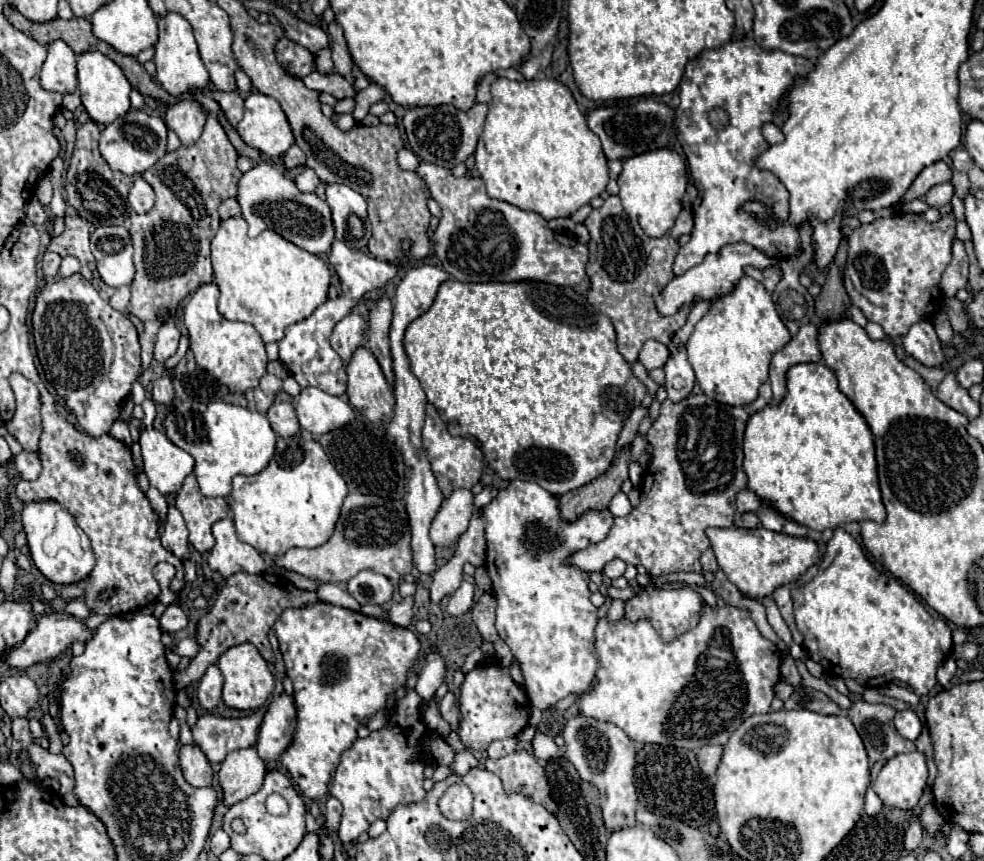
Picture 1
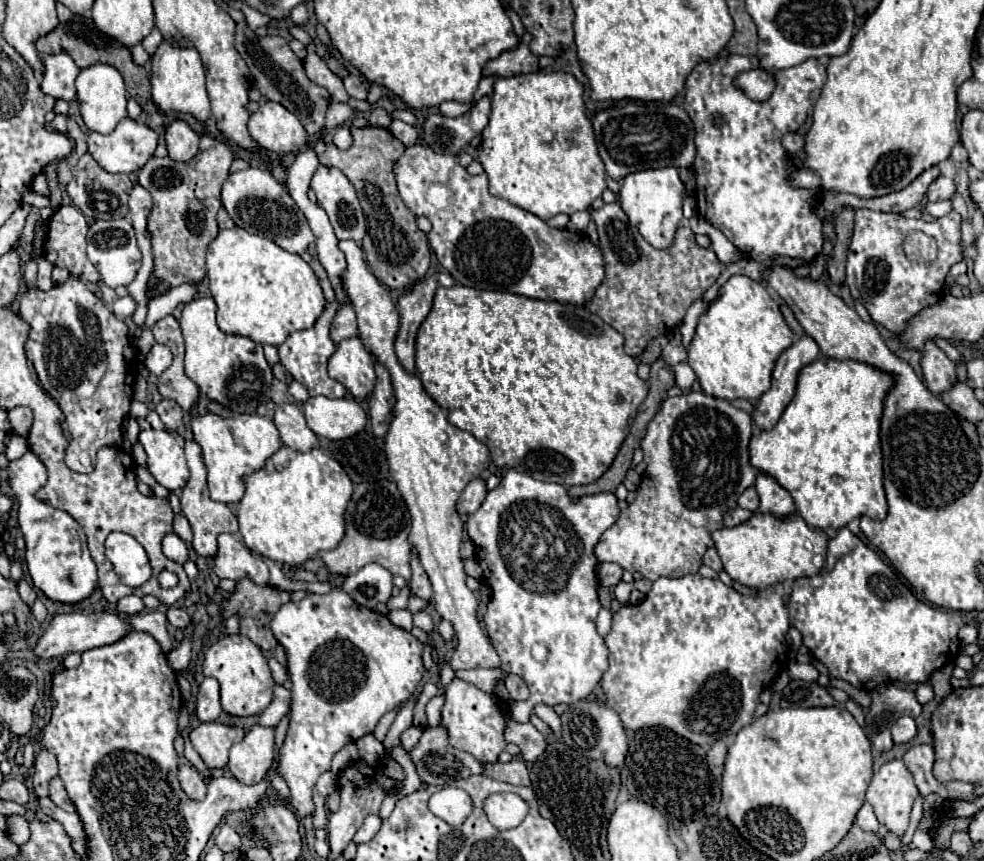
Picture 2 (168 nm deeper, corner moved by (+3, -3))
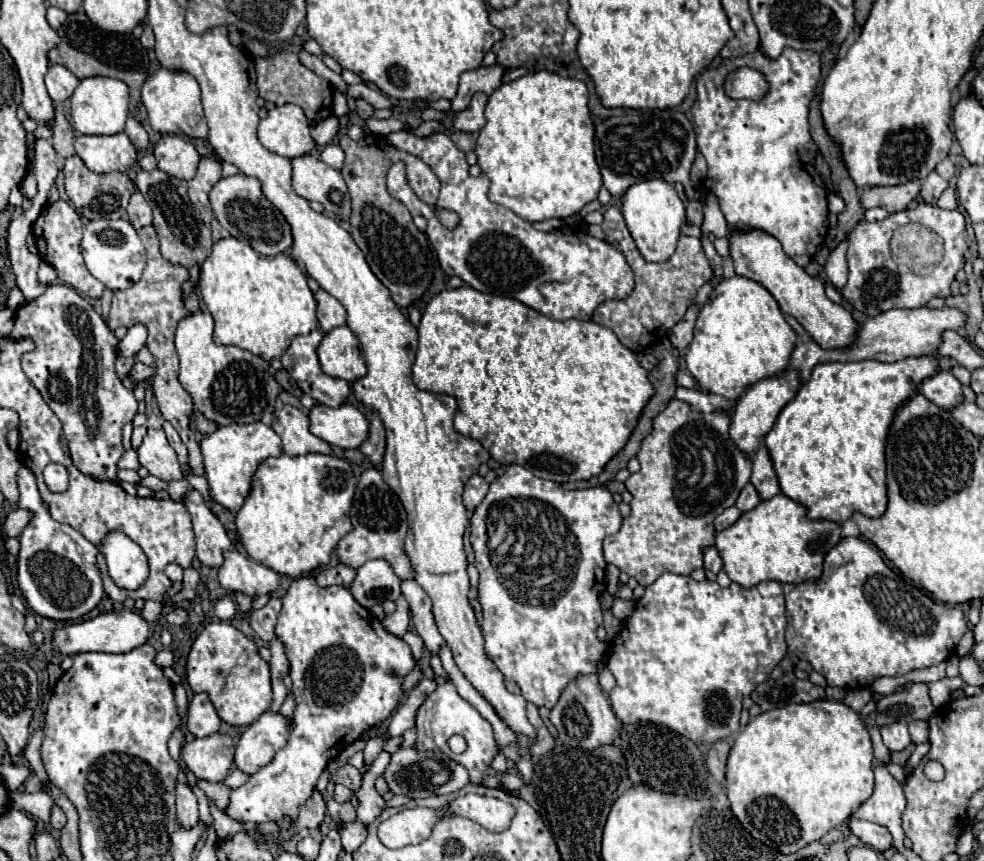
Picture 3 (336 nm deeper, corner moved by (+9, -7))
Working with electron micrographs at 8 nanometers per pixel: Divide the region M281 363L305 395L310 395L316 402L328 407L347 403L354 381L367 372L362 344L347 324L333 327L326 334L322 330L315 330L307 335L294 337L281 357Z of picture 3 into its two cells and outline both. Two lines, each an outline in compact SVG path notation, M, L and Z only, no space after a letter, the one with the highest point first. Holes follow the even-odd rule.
M347 324L333 327L323 334L317 354L326 375L348 381L351 385L367 372L362 344Z
M315 330L307 333L307 335L294 337L290 347L281 357L281 363L288 375L290 375L291 380L295 382L297 387L300 387L305 395L310 395L321 405L338 407L342 403L347 403L348 396L352 391L352 385L348 381L337 379L337 377L330 377L330 375L326 375L322 371L317 354L318 345L320 345L322 339L322 330Z

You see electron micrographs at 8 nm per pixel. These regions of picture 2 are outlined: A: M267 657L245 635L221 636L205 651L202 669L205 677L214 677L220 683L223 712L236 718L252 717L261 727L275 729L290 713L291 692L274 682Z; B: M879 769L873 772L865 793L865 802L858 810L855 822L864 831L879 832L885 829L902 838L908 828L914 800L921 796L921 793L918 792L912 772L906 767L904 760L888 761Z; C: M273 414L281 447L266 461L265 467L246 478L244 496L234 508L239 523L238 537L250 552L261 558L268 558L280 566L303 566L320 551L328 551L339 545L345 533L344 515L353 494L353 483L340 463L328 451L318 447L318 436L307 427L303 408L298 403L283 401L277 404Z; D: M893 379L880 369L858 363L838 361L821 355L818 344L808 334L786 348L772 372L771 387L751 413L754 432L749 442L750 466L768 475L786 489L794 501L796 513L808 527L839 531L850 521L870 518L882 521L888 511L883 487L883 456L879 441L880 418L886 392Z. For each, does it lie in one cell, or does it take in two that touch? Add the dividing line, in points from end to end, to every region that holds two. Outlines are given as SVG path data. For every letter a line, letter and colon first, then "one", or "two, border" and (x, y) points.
A: two, border (276, 684), (273, 687), (270, 702), (262, 712), (254, 717)
B: two, border (865, 802), (873, 808), (877, 821), (882, 828)
C: two, border (281, 444), (283, 443), (302, 451), (308, 450), (313, 446), (317, 447)
D: two, border (820, 354), (798, 372), (793, 394), (777, 422), (771, 427), (756, 430)

